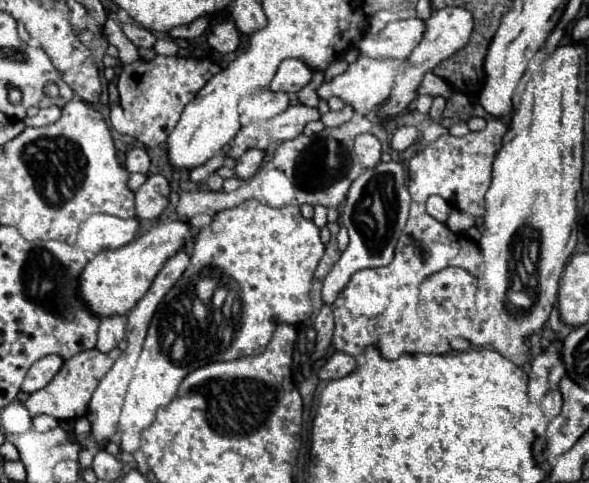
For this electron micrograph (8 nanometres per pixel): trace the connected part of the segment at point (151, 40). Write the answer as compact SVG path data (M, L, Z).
M122 24L122 30L138 48L152 48L156 44L156 36L138 24Z

